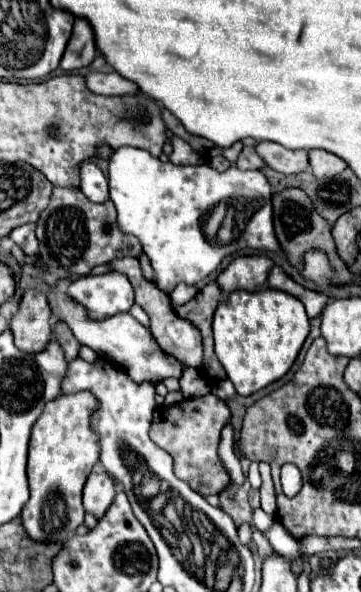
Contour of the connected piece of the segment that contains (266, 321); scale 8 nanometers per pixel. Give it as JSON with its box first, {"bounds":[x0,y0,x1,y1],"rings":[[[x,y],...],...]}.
{"bounds":[214,288,310,396],"rings":[[[264,288],[258,292],[246,292],[246,290],[230,292],[224,296],[224,300],[220,302],[214,314],[216,356],[240,396],[250,396],[266,388],[268,384],[280,380],[294,364],[308,332],[310,332],[310,324],[300,300],[290,294],[284,294],[282,290],[272,290],[272,288]]]}

